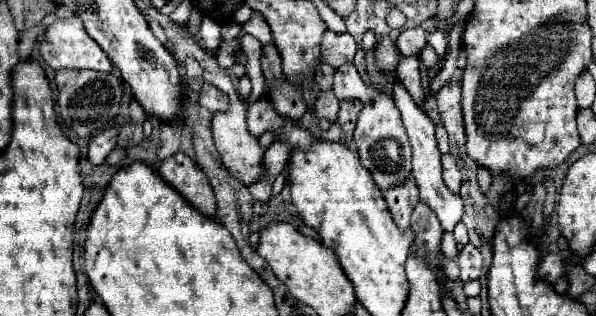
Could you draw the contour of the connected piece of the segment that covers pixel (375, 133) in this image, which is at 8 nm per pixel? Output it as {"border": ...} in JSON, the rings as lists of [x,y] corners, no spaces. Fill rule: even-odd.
{"border":[[[343,64],[341,68],[335,70],[333,92],[339,100],[361,100],[363,102],[363,110],[359,112],[353,140],[355,140],[361,164],[371,172],[379,190],[385,192],[385,190],[397,186],[397,182],[403,182],[405,176],[411,174],[411,144],[405,134],[401,114],[399,114],[393,98],[389,94],[383,94],[383,92],[363,84],[363,80],[357,74],[353,64]]]}

